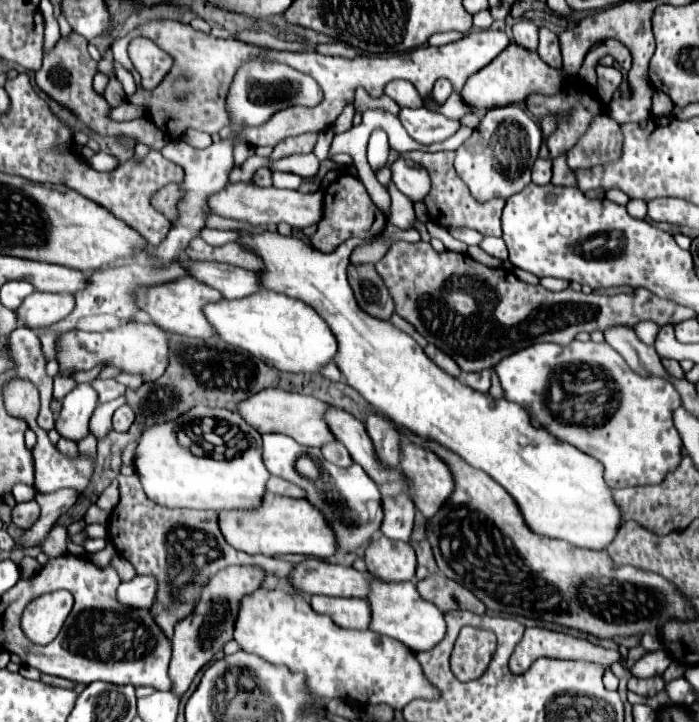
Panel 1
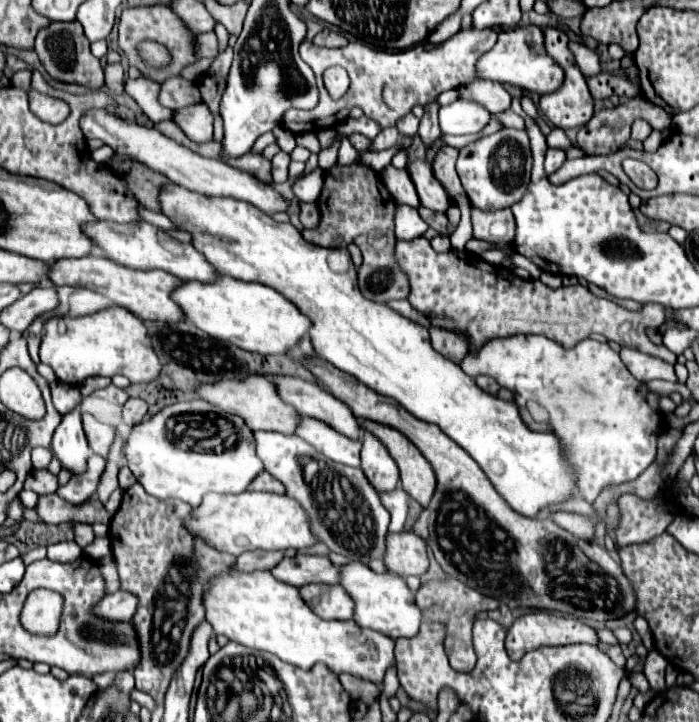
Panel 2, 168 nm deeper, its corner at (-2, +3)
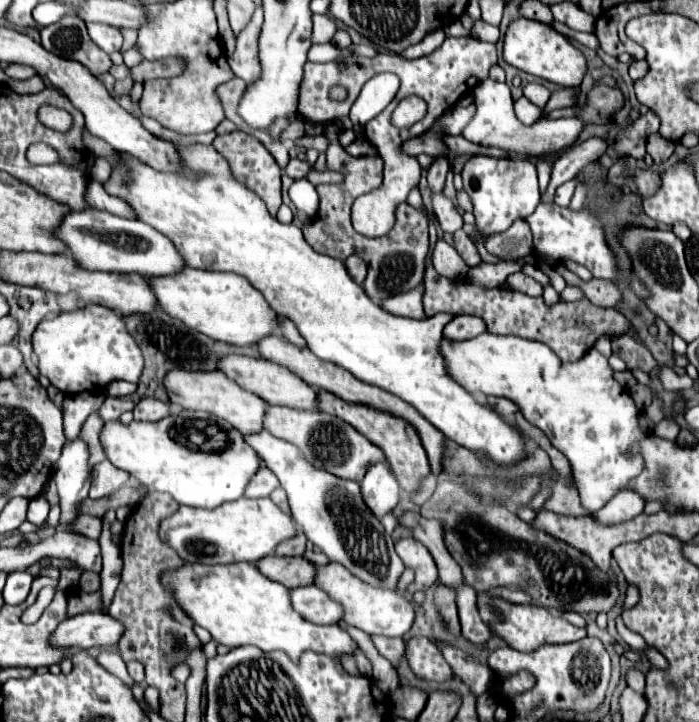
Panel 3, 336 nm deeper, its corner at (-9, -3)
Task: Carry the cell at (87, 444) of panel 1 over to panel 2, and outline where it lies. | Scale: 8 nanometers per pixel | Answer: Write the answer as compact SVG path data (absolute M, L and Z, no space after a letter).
M92 454L88 458L86 472L78 474L78 476L72 476L70 482L64 484L64 486L60 486L56 494L62 500L66 500L68 504L82 504L82 502L86 502L96 492L96 486L100 482L104 466L106 466L106 460L102 456Z

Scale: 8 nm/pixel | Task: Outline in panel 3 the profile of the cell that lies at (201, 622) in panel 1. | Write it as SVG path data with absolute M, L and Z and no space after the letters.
M299 532L299 534L295 534L293 538L283 540L283 542L275 548L275 554L277 554L277 556L301 556L301 554L305 552L305 542L307 542L305 534Z

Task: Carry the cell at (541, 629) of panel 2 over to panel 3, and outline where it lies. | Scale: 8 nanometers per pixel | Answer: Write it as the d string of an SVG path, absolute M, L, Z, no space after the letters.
M487 592L477 594L477 610L479 610L481 620L491 628L491 632L501 636L511 648L515 648L519 652L533 652L543 644L565 644L565 642L575 642L575 640L581 640L587 636L587 632L583 628L577 628L577 626L569 624L567 620L553 616L543 606L511 604L507 600L489 596Z

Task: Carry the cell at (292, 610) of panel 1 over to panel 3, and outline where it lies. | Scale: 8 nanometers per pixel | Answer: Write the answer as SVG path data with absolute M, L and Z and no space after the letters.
M183 564L163 572L161 584L169 588L177 606L195 624L209 630L213 640L229 648L251 644L265 652L285 650L293 660L297 660L303 650L329 654L333 658L357 650L357 644L339 626L315 626L297 616L289 604L289 590L283 584L265 578L253 564Z

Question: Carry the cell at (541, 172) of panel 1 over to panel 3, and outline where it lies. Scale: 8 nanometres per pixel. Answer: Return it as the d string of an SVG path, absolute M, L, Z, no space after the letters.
M589 138L581 144L575 144L573 148L569 148L567 152L563 152L551 172L551 182L547 186L547 196L553 196L555 190L567 182L573 180L577 176L577 172L587 166L589 162L599 160L609 148L609 142L605 142L603 138Z

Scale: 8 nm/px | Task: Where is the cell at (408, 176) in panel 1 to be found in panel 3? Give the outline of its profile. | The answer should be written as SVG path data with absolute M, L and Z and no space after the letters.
M433 194L433 212L435 212L443 232L453 234L463 226L463 218L457 212L455 204L451 200L447 200L443 194Z

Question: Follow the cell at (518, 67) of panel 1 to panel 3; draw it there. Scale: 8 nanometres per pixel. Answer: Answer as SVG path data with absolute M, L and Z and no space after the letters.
M517 18L509 24L503 42L503 58L515 68L539 76L543 80L555 82L559 86L579 86L583 82L583 76L587 72L583 54L561 32L553 30L553 26L537 20Z

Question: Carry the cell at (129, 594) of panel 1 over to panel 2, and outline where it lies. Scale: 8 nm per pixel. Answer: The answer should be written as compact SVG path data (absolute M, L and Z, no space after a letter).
M118 590L114 594L108 594L100 606L98 614L102 618L114 618L114 620L130 620L138 608L138 596L126 590Z

